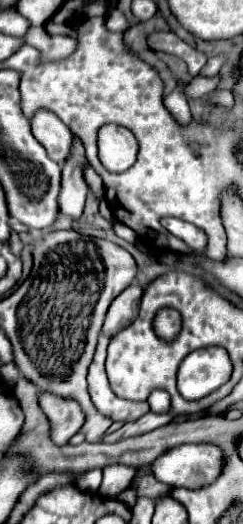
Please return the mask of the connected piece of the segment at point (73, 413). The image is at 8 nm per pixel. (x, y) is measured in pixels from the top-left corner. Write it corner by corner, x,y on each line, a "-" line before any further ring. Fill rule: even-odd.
42,391
38,397
38,403
46,417
50,419
52,429
52,441
56,445
68,445
70,439
82,429
84,425
84,413
80,405
74,399
58,397
50,391

